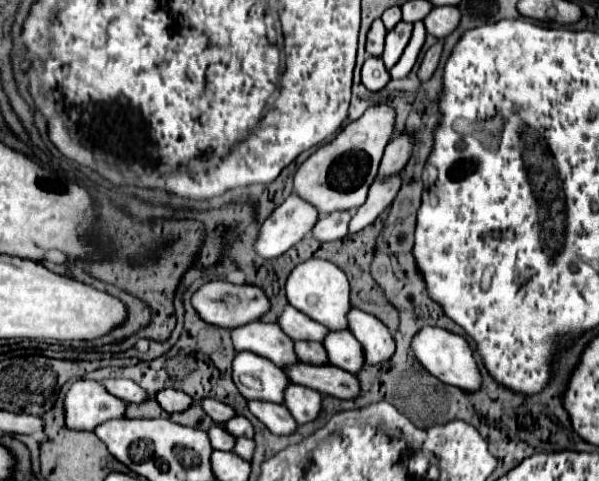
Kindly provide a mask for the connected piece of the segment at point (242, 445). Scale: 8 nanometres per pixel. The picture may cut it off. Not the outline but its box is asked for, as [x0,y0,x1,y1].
[234,437,256,461]

